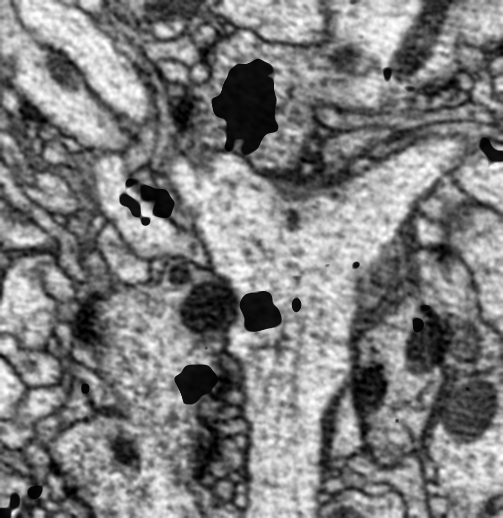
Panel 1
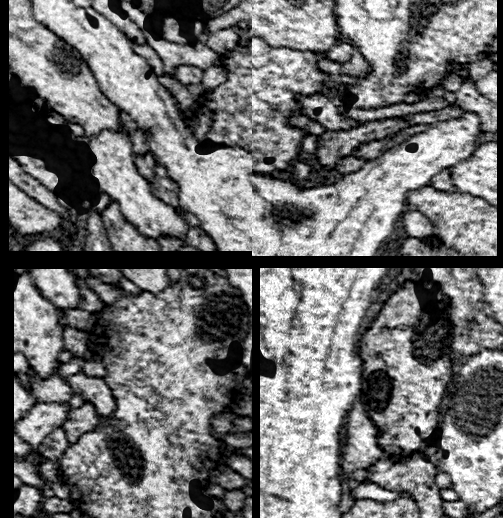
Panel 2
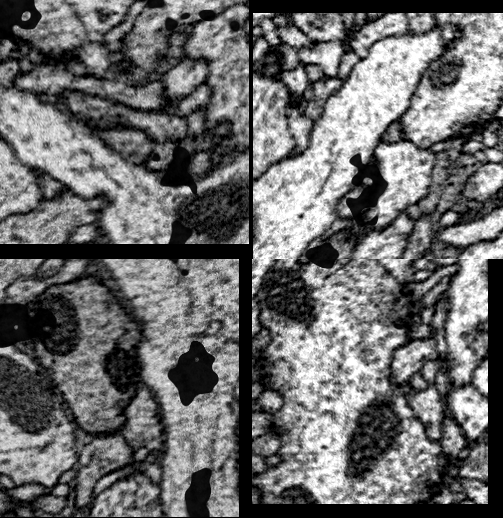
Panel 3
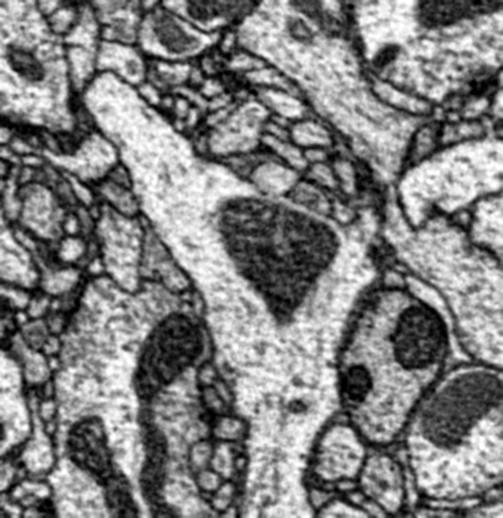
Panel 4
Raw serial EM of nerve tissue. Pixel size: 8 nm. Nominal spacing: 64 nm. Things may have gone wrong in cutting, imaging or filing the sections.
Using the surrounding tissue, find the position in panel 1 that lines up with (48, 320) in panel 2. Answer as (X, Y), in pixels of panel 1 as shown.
(38, 305)

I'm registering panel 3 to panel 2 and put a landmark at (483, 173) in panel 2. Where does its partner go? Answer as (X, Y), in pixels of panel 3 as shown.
(14, 184)

